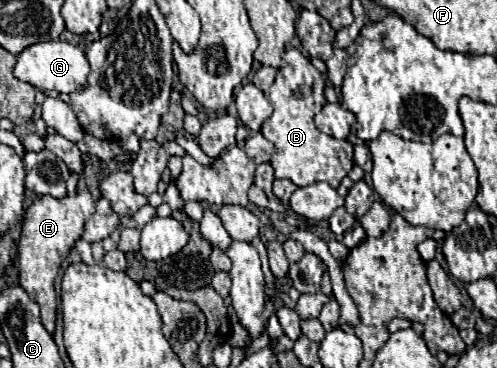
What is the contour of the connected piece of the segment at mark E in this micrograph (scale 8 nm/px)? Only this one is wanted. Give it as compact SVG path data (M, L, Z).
M88 189L78 191L74 197L54 199L54 197L38 197L24 213L24 227L22 237L18 243L18 281L20 287L40 305L42 325L52 335L54 333L54 319L56 319L56 293L54 293L54 279L58 275L60 263L68 257L70 249L80 241L84 233L84 223L92 217L94 199Z

